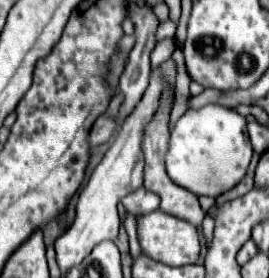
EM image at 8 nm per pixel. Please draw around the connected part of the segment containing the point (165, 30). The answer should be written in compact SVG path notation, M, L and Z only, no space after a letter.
M169 19L161 23L158 26L158 29L156 32L156 42L166 37L175 37L176 29L177 29L177 25Z

